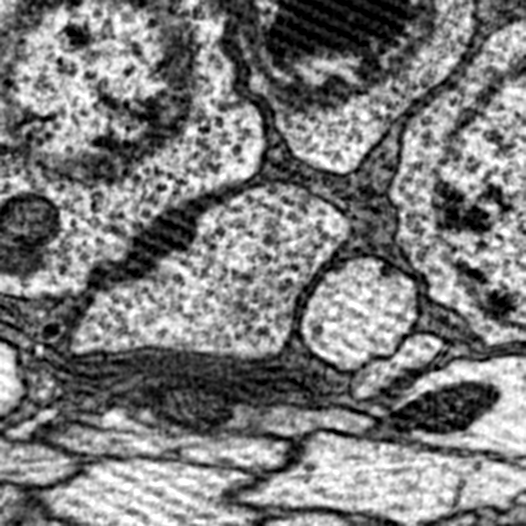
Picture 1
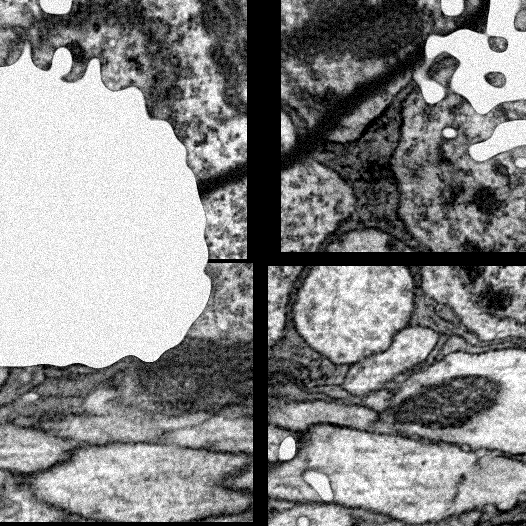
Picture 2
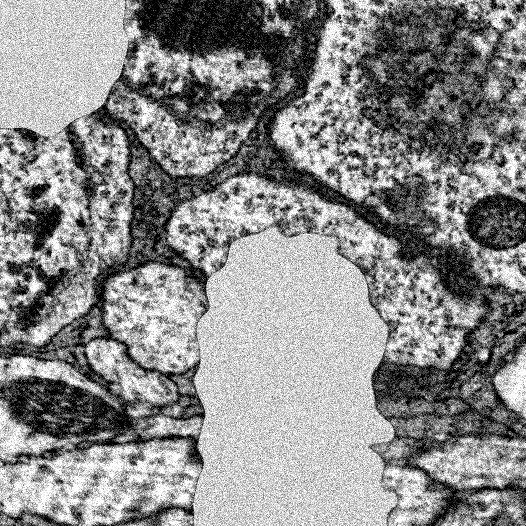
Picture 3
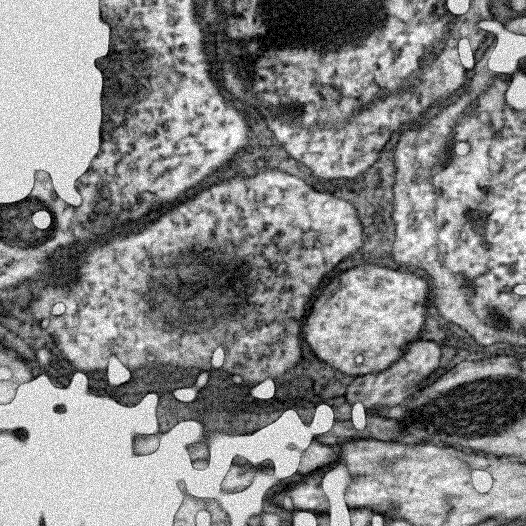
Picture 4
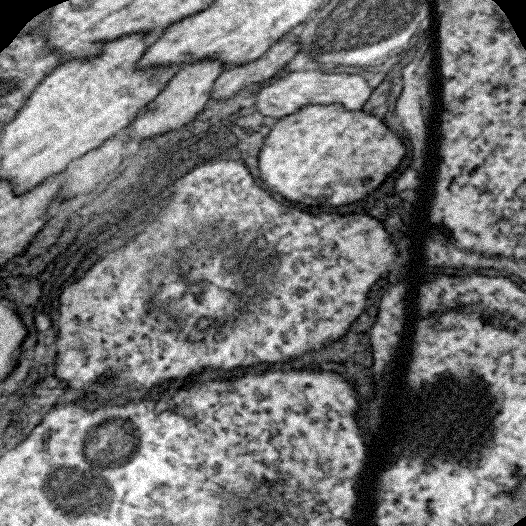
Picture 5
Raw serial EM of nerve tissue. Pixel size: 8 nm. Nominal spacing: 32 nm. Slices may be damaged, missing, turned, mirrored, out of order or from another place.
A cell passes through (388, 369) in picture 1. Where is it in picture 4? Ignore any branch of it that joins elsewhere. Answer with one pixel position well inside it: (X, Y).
(421, 357)

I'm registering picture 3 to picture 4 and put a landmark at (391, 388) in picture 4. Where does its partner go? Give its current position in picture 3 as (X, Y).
(134, 388)

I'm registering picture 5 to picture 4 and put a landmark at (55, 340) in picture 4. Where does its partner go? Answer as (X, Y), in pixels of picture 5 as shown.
(63, 332)

